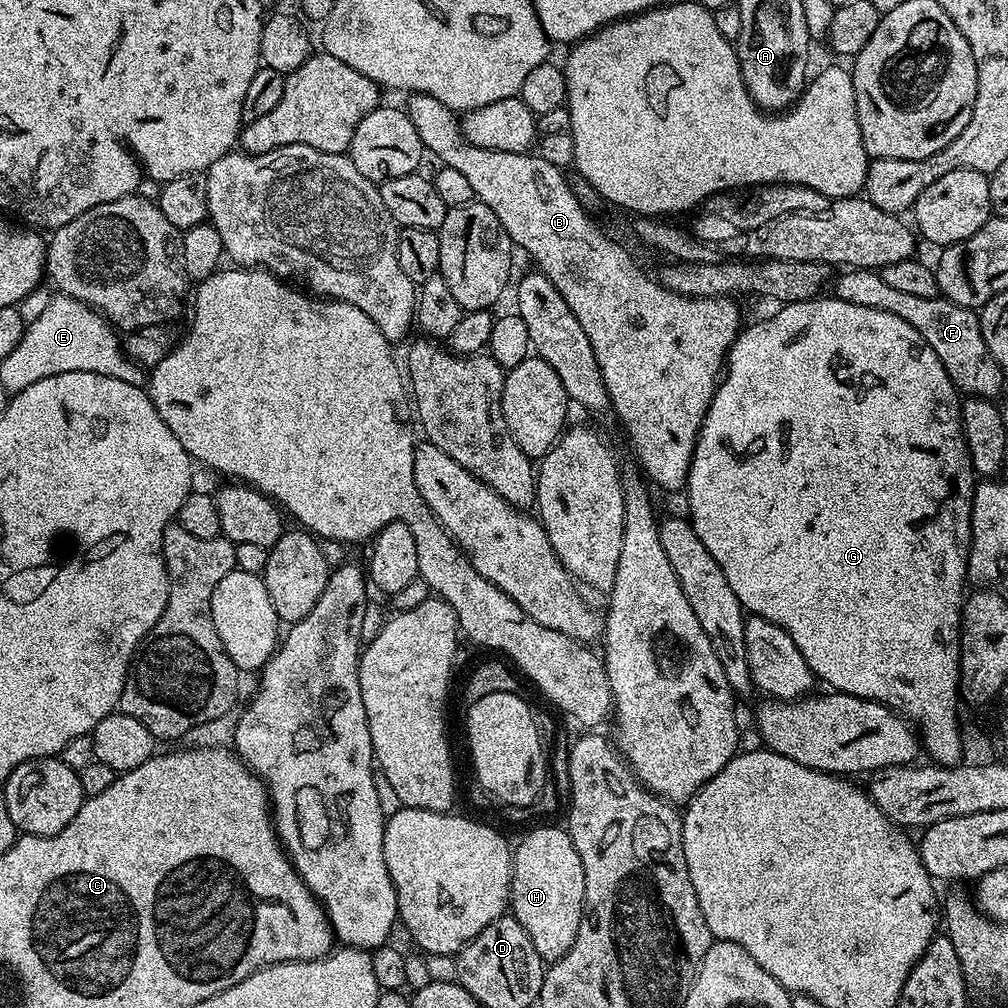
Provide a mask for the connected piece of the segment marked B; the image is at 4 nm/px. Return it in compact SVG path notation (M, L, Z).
M418 92L409 95L407 100L406 111L408 117L410 122L414 122L414 130L418 130L418 138L424 143L425 149L431 155L433 152L434 155L440 156L439 163L443 167L460 171L470 181L473 197L479 203L490 206L490 210L494 210L494 218L498 218L498 222L502 222L502 226L506 230L506 234L512 239L513 245L519 251L521 248L530 259L536 260L535 267L543 272L546 278L550 278L550 282L558 290L558 294L562 294L562 298L566 298L566 306L570 306L574 318L578 318L578 322L582 322L582 330L586 330L586 338L590 338L590 346L594 346L594 358L598 358L598 366L604 379L604 385L612 399L612 411L616 413L617 421L621 425L624 423L624 428L628 431L633 446L636 447L637 458L635 457L635 459L638 461L643 475L651 483L653 480L658 487L665 488L668 492L676 492L679 488L681 491L687 485L688 468L692 464L692 451L696 448L696 439L700 437L700 427L705 414L708 412L712 395L717 390L718 381L721 379L726 357L742 328L741 309L738 307L737 301L727 296L683 296L677 292L672 292L669 288L665 288L663 284L655 279L652 279L653 281L648 280L647 274L632 261L631 254L624 249L625 245L613 240L607 231L603 232L592 221L595 219L578 204L578 199L574 198L574 194L570 192L570 187L567 186L565 173L561 170L559 172L552 165L555 163L551 159L539 154L533 154L531 151L503 152L502 150L490 150L482 146L474 146L460 131L460 120L457 113L442 102L438 102L438 98L430 98L426 94Z

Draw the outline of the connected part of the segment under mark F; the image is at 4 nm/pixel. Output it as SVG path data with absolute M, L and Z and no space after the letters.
M849 268L841 273L834 280L835 299L854 302L854 306L870 306L870 310L898 314L898 318L910 322L910 326L914 326L914 330L926 338L930 350L938 354L938 362L946 366L946 374L950 374L953 384L961 393L969 397L999 397L999 392L1004 388L1006 372L998 362L994 362L994 358L990 358L990 350L986 350L986 342L982 342L979 315L973 309L963 308L943 298L927 300L894 290L888 283L882 282L879 271L871 268Z

